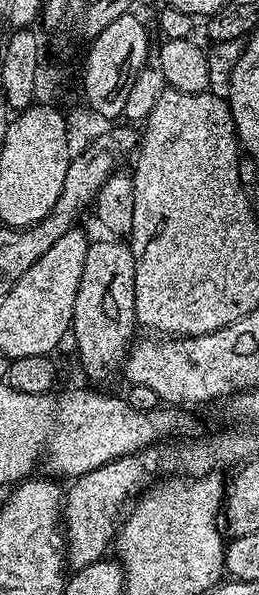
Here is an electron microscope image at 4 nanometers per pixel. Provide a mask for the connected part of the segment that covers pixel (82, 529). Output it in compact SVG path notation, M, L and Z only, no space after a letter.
M157 447L143 449L95 471L87 471L82 477L72 478L70 485L73 486L63 493L63 536L70 570L82 569L106 556L105 548L108 545L110 548L122 516L121 501L127 500L129 493L140 494L158 476L156 473L160 468L165 469L172 463L172 455L159 450Z

